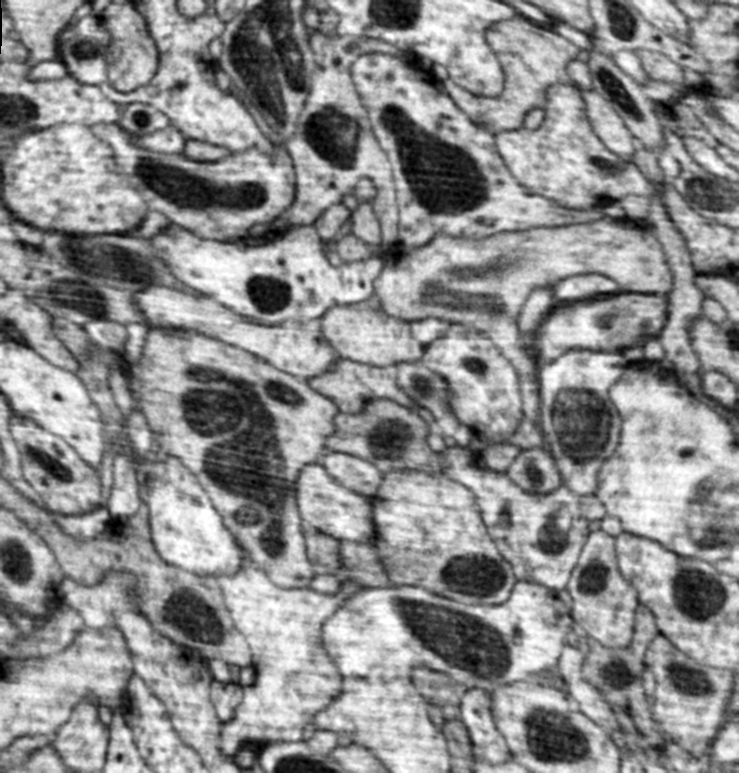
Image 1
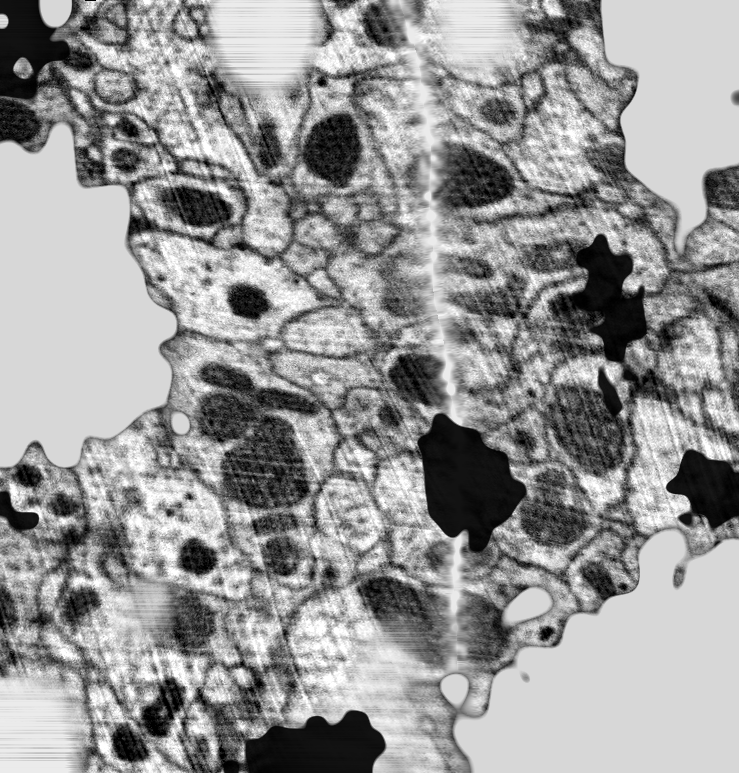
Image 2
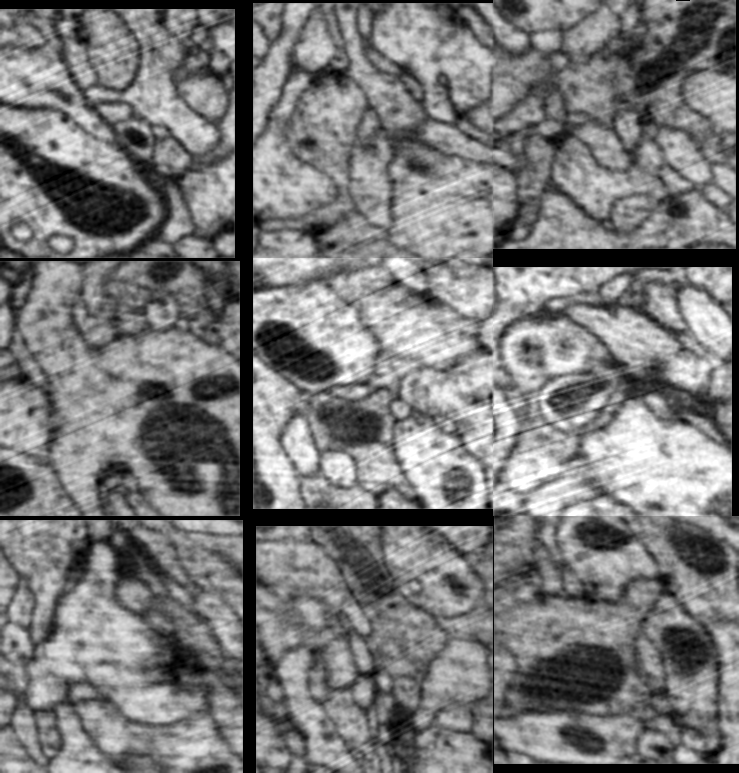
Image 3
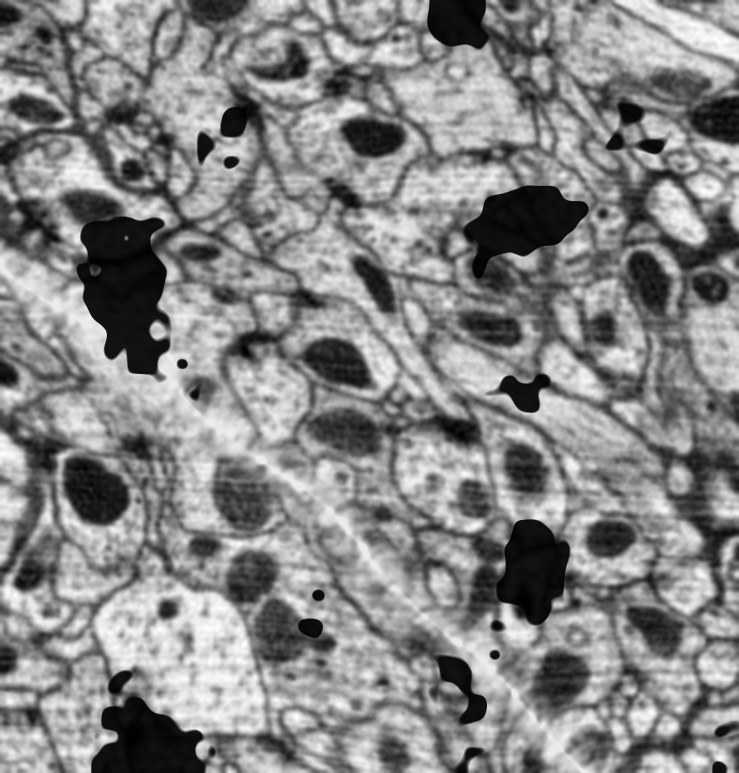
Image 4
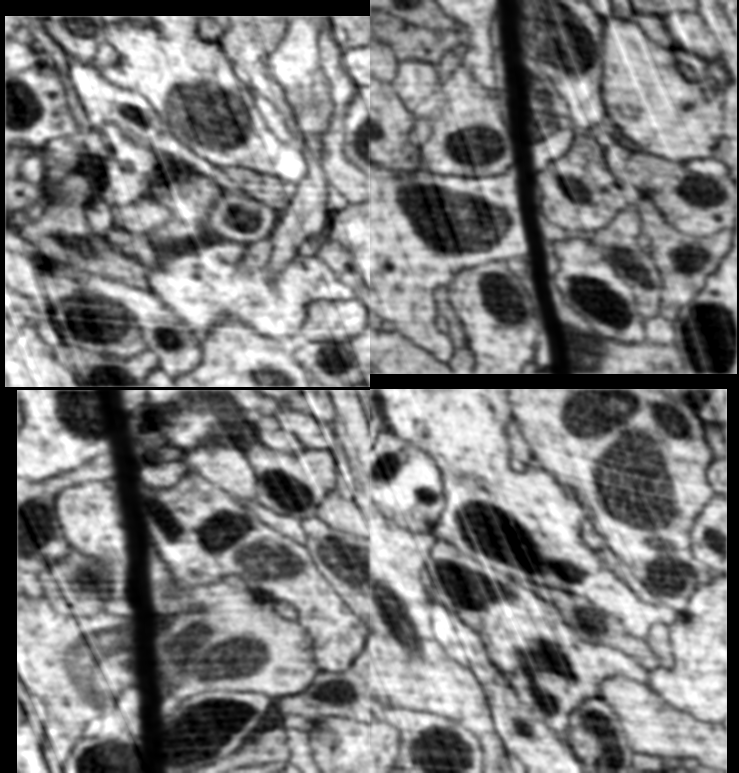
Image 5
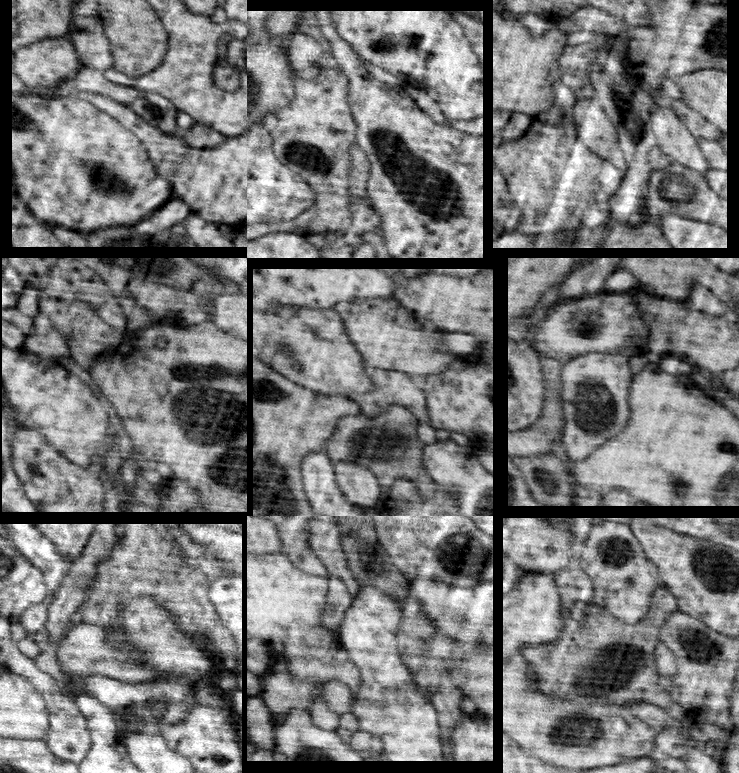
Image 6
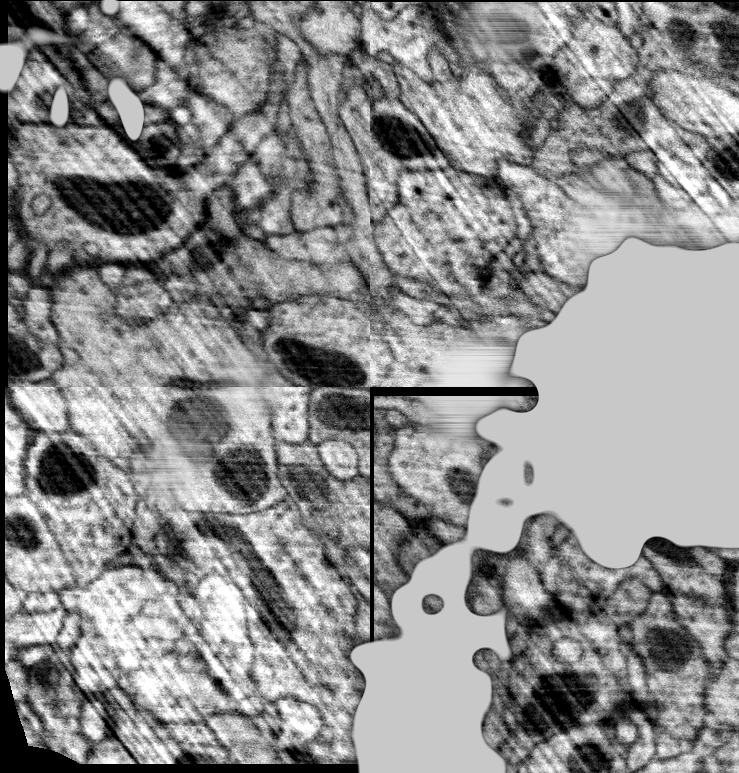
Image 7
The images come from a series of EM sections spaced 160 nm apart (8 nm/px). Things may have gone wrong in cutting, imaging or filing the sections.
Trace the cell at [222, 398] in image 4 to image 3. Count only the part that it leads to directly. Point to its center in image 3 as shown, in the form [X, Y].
[196, 425]

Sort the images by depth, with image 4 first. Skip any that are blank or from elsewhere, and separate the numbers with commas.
4, 7, 3, 6, 1, 2, 5

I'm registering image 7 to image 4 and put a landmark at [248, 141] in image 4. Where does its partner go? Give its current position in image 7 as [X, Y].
[283, 104]

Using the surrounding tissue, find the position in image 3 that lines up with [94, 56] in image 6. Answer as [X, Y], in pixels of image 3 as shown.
[73, 67]

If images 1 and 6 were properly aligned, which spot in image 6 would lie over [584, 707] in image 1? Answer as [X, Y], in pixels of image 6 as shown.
[601, 688]

